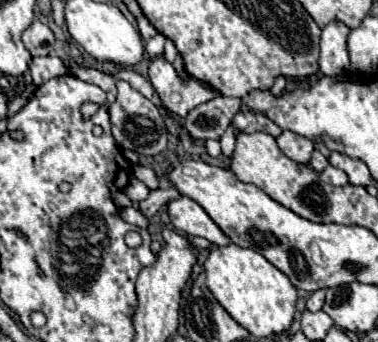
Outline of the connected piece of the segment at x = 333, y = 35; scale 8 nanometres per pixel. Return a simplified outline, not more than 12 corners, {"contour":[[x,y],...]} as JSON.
{"contour":[[341,22],[321,32],[319,70],[339,76],[349,70],[347,34]]}

